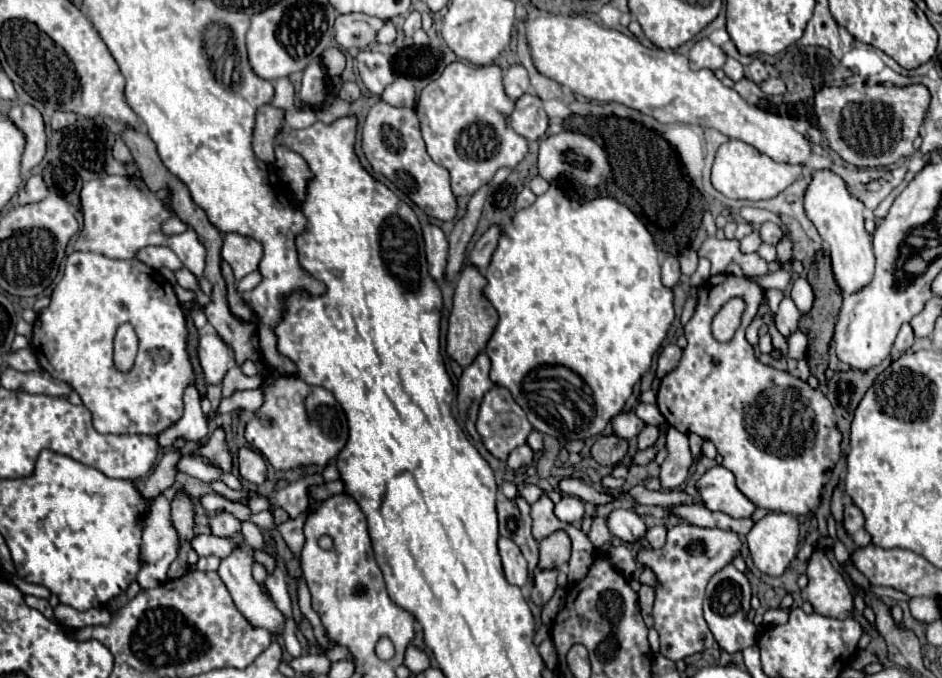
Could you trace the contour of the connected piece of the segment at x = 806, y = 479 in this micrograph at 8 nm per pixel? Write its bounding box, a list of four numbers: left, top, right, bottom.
[657,273,843,515]

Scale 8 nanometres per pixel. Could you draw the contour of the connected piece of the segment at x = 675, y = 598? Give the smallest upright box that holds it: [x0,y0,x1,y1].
[637,525,743,661]

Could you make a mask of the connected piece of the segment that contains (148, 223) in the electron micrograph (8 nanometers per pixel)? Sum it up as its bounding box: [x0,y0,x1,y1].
[75,175,209,295]

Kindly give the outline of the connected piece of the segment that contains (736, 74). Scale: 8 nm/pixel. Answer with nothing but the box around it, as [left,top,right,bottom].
[723,57,743,81]

